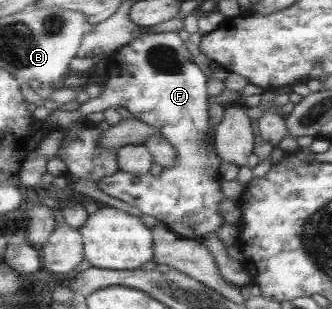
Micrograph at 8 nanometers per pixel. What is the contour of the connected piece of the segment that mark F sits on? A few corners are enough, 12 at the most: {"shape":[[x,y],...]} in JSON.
{"shape":[[178,32],[108,56],[102,93],[50,112],[43,135],[106,109],[176,150],[159,176],[98,187],[178,237],[225,222],[208,78]]}

